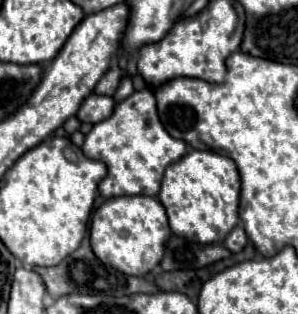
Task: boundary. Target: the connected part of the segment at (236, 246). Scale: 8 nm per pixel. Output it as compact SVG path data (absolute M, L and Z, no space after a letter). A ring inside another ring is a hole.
M236 226L224 240L224 246L230 250L230 252L240 252L244 246L248 244L248 238L246 238L246 232L242 226Z

